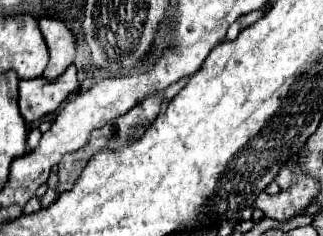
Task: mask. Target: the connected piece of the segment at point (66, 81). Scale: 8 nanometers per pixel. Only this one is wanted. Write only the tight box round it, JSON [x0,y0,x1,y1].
[19,64,77,122]

